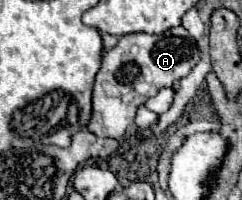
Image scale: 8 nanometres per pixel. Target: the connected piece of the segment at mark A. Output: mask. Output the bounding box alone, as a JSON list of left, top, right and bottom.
[88,26,198,138]

